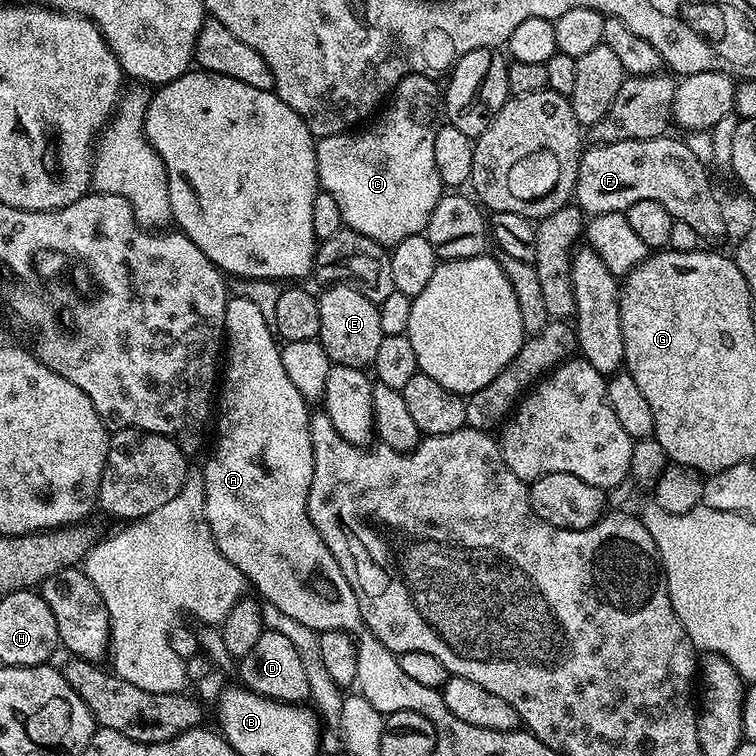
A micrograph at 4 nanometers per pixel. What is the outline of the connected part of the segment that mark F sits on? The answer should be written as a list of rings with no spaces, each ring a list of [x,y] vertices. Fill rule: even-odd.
[[[665,134],[649,140],[623,140],[609,144],[593,143],[592,148],[585,147],[580,154],[580,165],[576,175],[575,203],[581,212],[597,216],[607,212],[624,212],[634,202],[649,200],[662,202],[670,210],[673,220],[686,222],[700,236],[701,241],[721,239],[725,235],[722,220],[721,197],[716,197],[712,184],[708,181],[705,161],[699,160],[683,139],[675,140],[672,134]]]

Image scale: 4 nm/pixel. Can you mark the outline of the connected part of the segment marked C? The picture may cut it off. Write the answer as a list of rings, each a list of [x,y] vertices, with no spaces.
[[[430,76],[402,78],[392,89],[387,107],[364,126],[369,128],[361,127],[316,140],[316,178],[319,187],[329,192],[334,202],[338,202],[338,210],[342,210],[347,227],[385,246],[394,246],[406,238],[421,235],[442,195],[440,175],[434,166],[434,134],[442,123],[442,92],[439,87],[436,89],[436,82]]]

